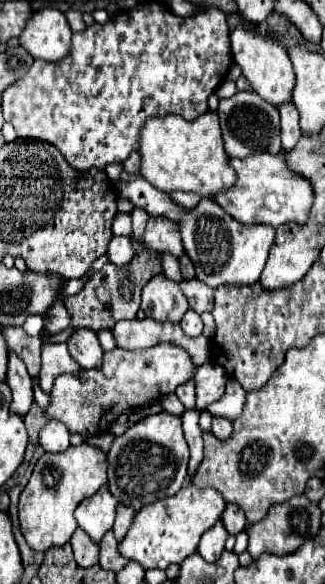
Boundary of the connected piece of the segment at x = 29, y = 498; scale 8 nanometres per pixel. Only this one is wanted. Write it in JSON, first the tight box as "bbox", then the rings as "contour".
{"bbox":[18,444,108,552],"contour":[[[90,444],[70,446],[60,454],[42,454],[34,472],[20,494],[18,520],[28,546],[36,552],[46,552],[52,546],[64,546],[74,534],[74,510],[82,498],[92,496],[108,480],[106,454]]]}

